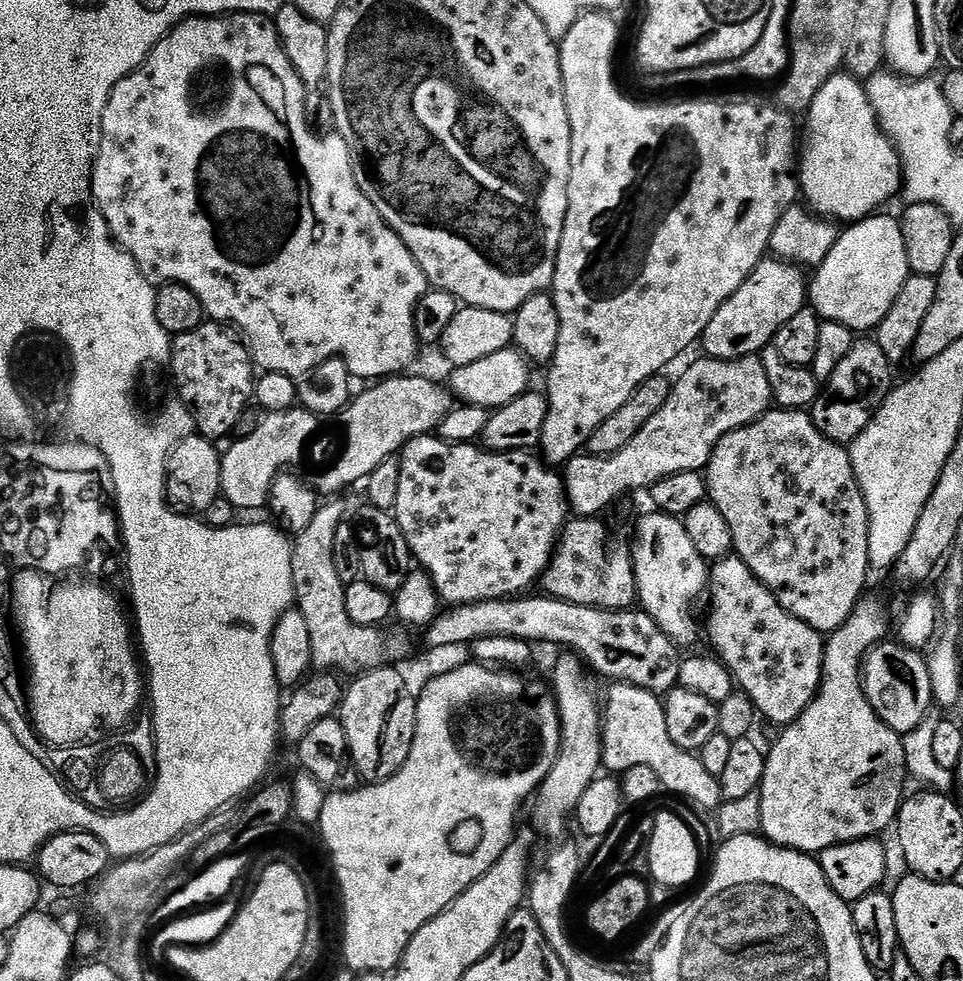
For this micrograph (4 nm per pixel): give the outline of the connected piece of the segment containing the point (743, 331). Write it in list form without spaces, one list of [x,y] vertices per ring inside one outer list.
[[[775,258],[761,260],[760,265],[748,275],[746,282],[742,282],[736,293],[720,307],[718,314],[710,318],[702,337],[703,355],[714,360],[737,360],[743,356],[755,356],[763,352],[775,341],[778,330],[786,326],[786,322],[790,322],[790,318],[798,314],[798,310],[806,307],[809,296],[810,284],[806,279],[805,269],[799,264],[788,264]]]

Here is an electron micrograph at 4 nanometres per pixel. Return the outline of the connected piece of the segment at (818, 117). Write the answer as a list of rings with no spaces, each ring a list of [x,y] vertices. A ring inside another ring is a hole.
[[[849,74],[831,76],[818,90],[814,102],[809,106],[808,137],[802,140],[802,155],[798,160],[798,192],[803,203],[817,216],[833,222],[855,222],[879,213],[887,200],[897,199],[902,188],[900,156],[892,140],[876,121],[876,111],[868,97],[868,89],[860,80]]]

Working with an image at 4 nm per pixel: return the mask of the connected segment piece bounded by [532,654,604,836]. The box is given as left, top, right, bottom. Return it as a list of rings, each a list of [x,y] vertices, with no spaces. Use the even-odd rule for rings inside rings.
[[[575,654],[567,655],[557,662],[550,685],[560,711],[560,753],[556,756],[550,774],[536,789],[536,805],[532,808],[532,824],[544,836],[563,834],[564,827],[573,819],[578,802],[582,802],[586,786],[590,786],[601,775],[604,759],[604,744],[600,740],[601,697],[596,697],[596,688],[588,681],[589,673],[581,658]]]

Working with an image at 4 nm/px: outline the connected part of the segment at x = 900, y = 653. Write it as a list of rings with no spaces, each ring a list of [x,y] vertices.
[[[881,642],[864,658],[862,679],[864,693],[874,710],[890,726],[890,730],[907,734],[929,719],[928,707],[933,707],[928,661],[916,650],[906,650],[899,642]]]

